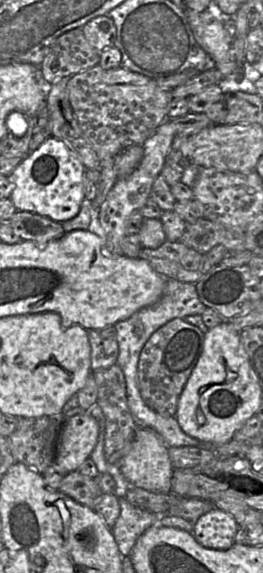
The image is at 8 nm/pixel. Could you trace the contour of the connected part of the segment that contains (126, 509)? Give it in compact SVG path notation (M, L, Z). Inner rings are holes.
M125 498L118 499L120 514L111 532L123 557L130 555L137 539L151 526L172 527L193 534L194 524L181 517L157 517L154 513L134 507Z

